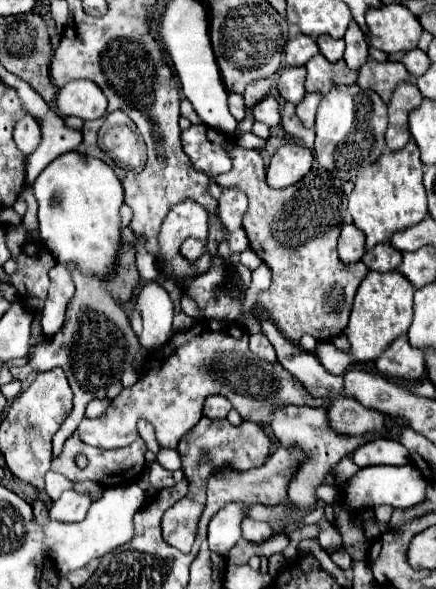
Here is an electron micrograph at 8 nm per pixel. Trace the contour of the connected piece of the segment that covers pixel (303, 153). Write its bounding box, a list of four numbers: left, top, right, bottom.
[267,142,313,188]

